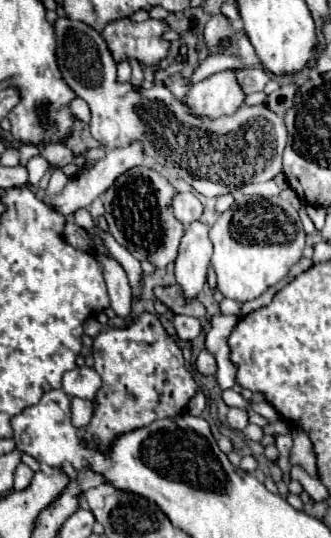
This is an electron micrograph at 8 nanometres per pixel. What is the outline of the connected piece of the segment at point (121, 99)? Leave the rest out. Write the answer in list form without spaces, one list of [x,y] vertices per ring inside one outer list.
[[[62,17],[56,21],[54,29],[58,39],[58,49],[56,49],[58,65],[62,69],[62,75],[70,85],[70,89],[88,103],[92,113],[92,137],[100,141],[104,147],[116,149],[116,147],[126,147],[130,143],[140,143],[148,157],[156,159],[166,169],[174,169],[174,171],[166,171],[168,177],[178,177],[186,181],[206,197],[232,193],[244,183],[268,181],[282,171],[282,153],[288,141],[284,117],[272,113],[264,105],[254,105],[254,107],[242,105],[234,115],[220,117],[214,121],[190,117],[182,101],[174,99],[174,95],[164,85],[152,85],[148,91],[144,89],[144,95],[142,95],[140,87],[132,83],[120,83],[116,77],[116,61],[106,41],[90,25]]]

